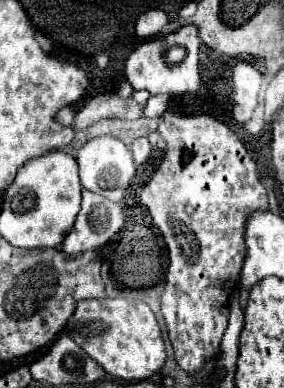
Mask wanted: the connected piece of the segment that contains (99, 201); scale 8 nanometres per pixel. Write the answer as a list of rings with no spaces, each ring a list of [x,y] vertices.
[[[82,191],[82,209],[62,243],[66,255],[78,255],[104,245],[124,223],[122,207],[98,193]]]

